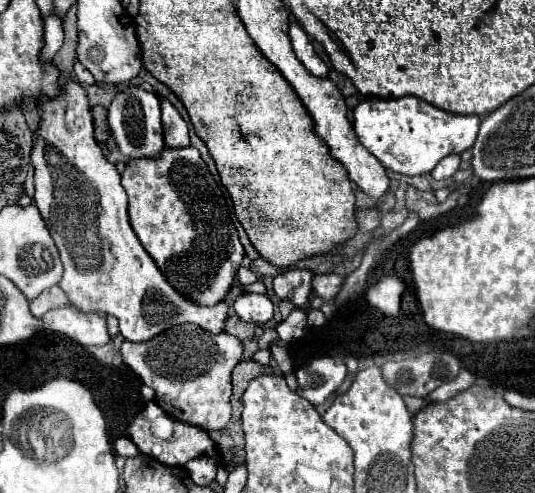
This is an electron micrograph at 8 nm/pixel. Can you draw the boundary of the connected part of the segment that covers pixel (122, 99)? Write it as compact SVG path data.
M132 80L118 86L118 94L114 96L114 100L108 108L108 124L116 138L120 152L128 158L140 158L140 156L154 158L156 154L160 154L164 150L162 122L160 122L160 100L154 92L144 90L142 86L134 84Z

